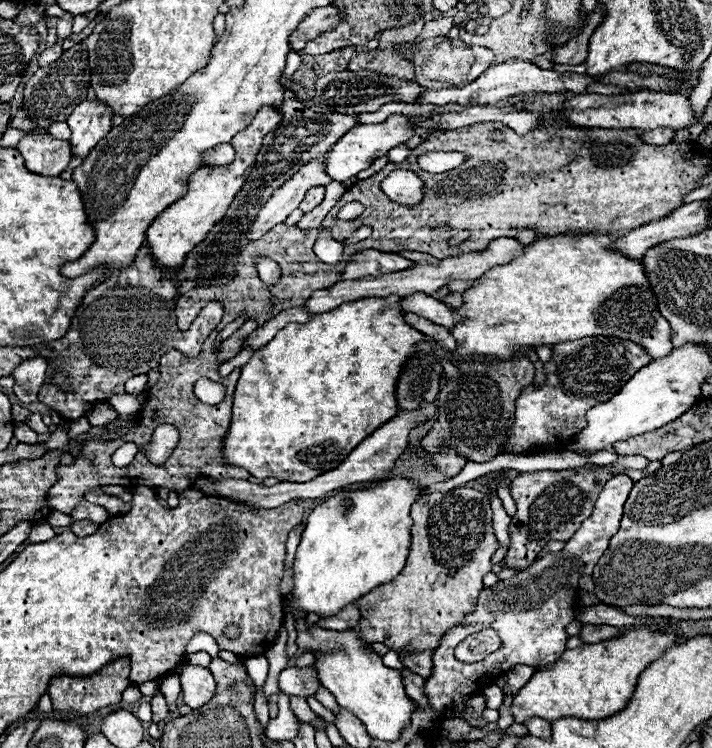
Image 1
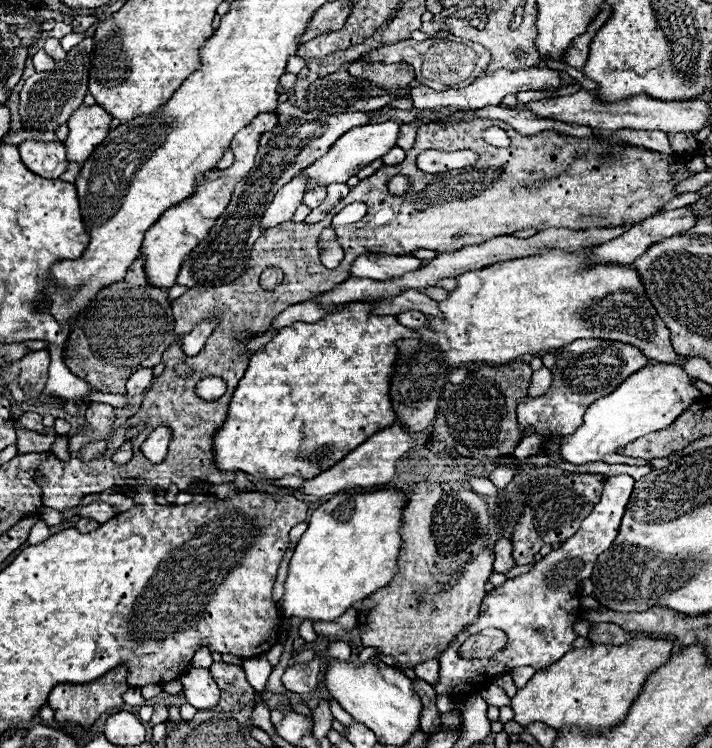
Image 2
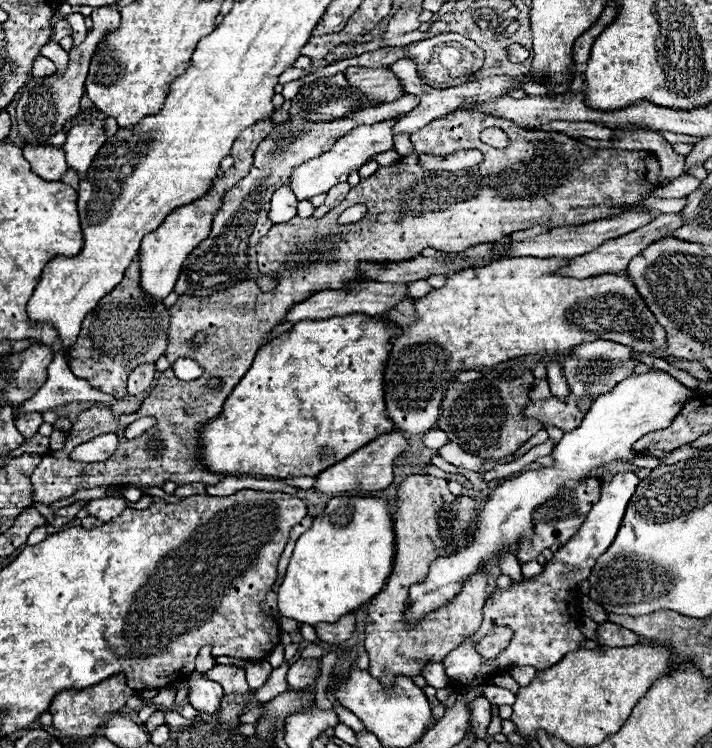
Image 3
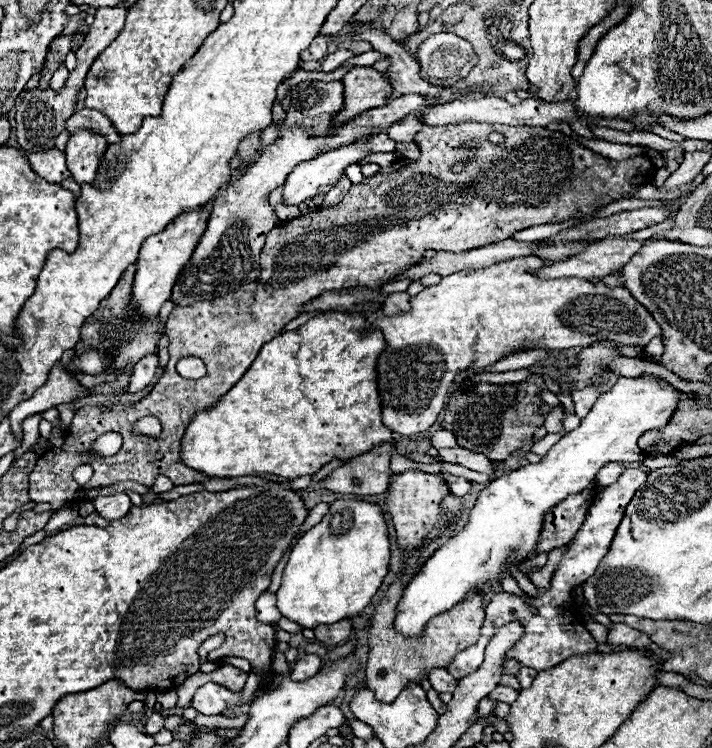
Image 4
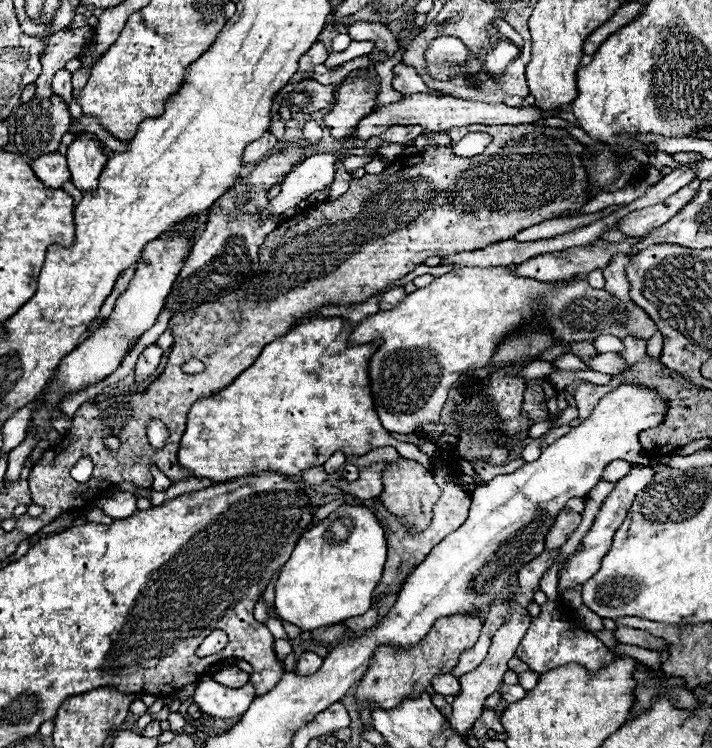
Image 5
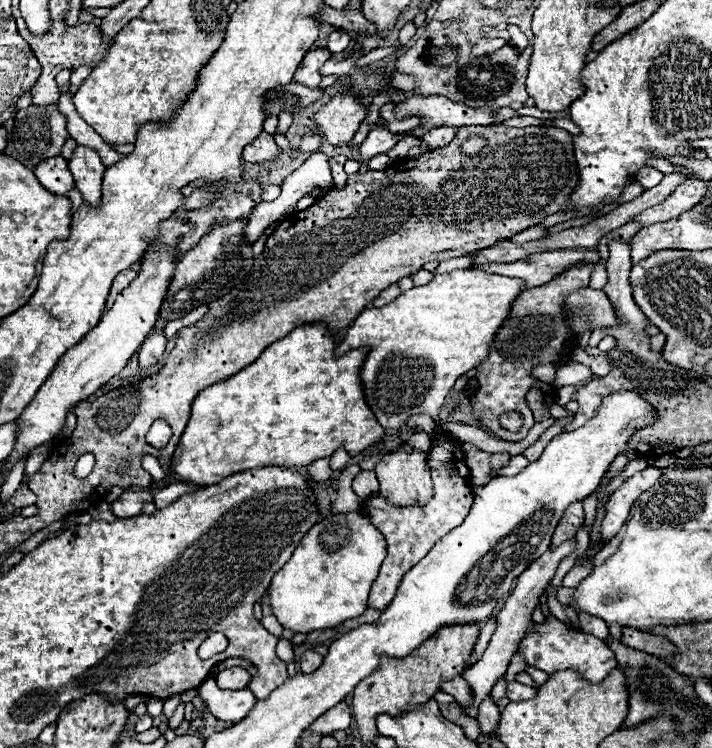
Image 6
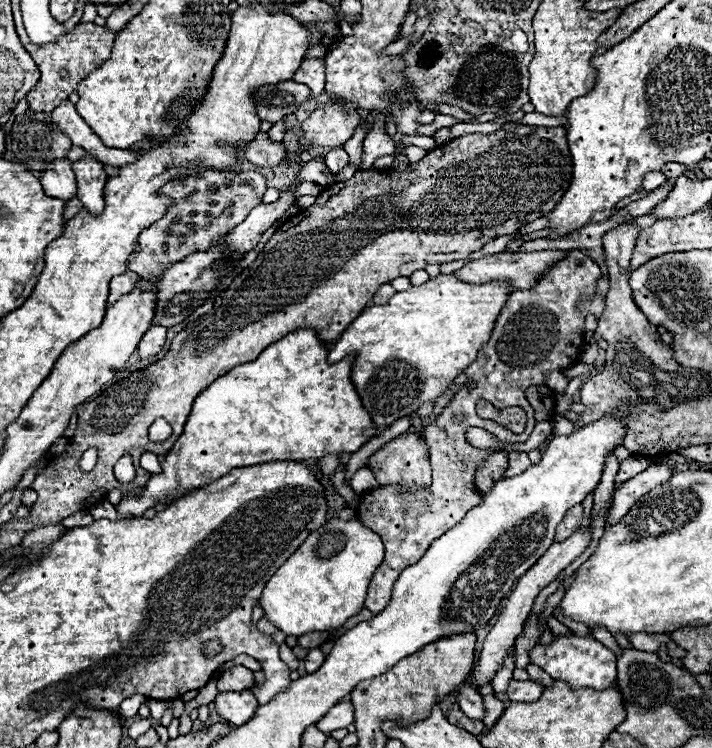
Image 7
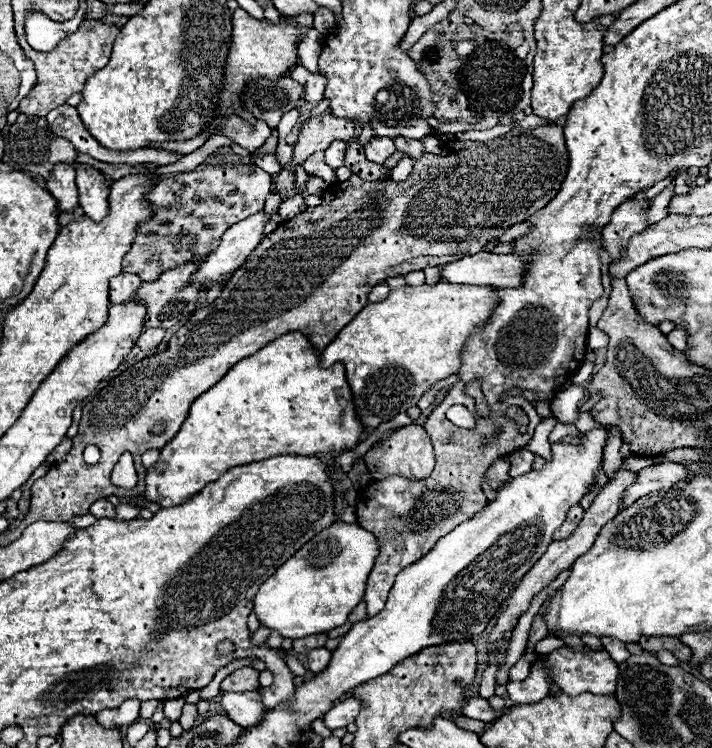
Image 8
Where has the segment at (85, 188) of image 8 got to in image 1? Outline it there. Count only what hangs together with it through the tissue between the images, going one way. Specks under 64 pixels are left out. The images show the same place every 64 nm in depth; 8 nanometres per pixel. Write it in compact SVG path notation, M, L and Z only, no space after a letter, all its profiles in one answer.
M82 100L72 116L68 116L68 126L72 130L72 152L74 156L88 156L88 152L102 140L112 128L112 108L102 100Z

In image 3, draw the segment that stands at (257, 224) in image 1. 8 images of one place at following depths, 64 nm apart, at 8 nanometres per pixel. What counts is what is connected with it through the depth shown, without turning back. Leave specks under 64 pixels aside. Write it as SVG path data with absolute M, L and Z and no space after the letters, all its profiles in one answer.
M284 184L272 196L272 208L268 212L268 220L272 220L272 224L288 222L290 218L296 216L296 204L298 204L298 198L292 192L292 186Z

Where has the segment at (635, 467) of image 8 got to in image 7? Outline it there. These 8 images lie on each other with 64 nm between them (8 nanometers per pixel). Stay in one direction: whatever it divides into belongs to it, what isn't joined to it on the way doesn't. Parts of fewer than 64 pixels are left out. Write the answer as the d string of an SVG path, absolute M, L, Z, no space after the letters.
M630 456L628 460L624 460L622 464L620 464L620 470L618 470L618 474L616 474L616 480L614 480L614 484L618 486L618 484L622 484L622 480L630 480L632 476L636 476L638 472L642 472L644 468L648 468L652 462L648 460L648 458L642 458L642 456Z

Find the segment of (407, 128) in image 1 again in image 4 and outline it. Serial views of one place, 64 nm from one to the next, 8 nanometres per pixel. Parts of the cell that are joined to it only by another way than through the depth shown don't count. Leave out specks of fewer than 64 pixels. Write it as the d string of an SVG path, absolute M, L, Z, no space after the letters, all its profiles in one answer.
M380 128L380 132L372 134L370 138L364 138L364 140L360 138L360 140L354 140L350 144L342 144L342 146L330 150L330 152L322 152L316 158L298 164L290 172L290 176L288 176L286 184L284 184L284 198L286 198L288 204L300 204L306 198L314 198L318 194L326 194L342 176L346 176L346 168L348 166L358 164L362 158L366 158L372 152L390 152L390 150L394 150L394 146L392 146L392 140L388 138L388 130Z

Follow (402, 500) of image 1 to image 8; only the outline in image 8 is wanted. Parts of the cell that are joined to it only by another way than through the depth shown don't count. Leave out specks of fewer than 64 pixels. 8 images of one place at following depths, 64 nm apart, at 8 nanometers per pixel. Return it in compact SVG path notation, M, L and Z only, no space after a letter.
M334 522L324 528L260 586L254 598L254 610L260 624L292 640L346 624L348 614L364 598L366 580L378 552L376 536L358 524Z

